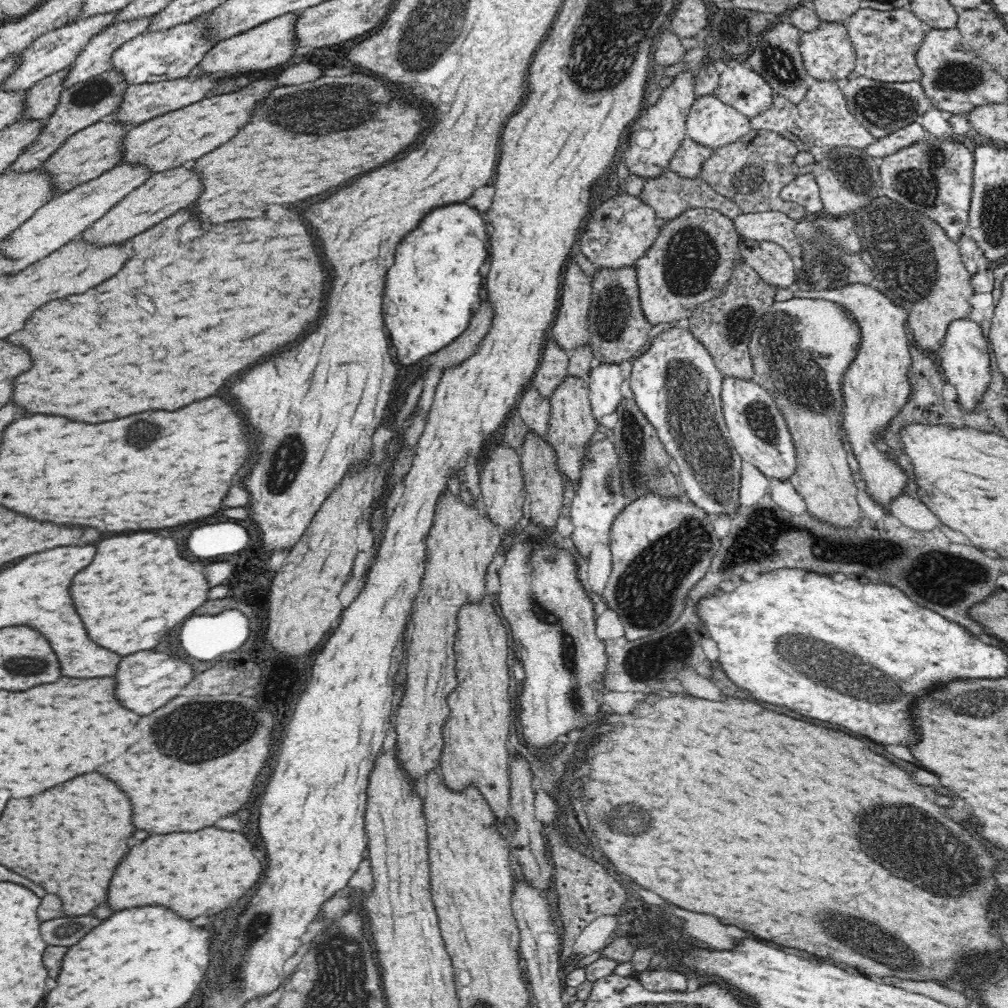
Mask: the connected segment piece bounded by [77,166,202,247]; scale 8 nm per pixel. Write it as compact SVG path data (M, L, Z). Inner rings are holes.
M180 166L176 170L168 170L168 172L151 174L150 178L144 180L144 184L140 184L126 197L120 198L119 202L116 202L116 205L108 210L103 218L92 222L84 233L78 236L77 240L96 245L96 247L118 244L122 240L128 240L128 238L148 230L150 226L158 224L160 220L176 214L180 208L190 206L200 196L200 192L202 192L200 178L184 166Z

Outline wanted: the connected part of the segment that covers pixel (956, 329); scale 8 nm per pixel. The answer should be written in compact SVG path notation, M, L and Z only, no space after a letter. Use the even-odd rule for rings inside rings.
M968 316L958 318L946 326L943 341L937 359L945 380L957 390L955 406L974 409L981 402L982 394L990 382L990 354L983 328Z

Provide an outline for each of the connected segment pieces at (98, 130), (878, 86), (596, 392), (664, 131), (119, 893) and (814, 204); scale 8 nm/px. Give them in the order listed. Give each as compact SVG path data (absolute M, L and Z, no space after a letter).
M102 120L79 130L68 136L52 156L48 156L38 168L34 171L46 173L50 177L52 185L52 196L64 194L80 184L98 178L101 174L108 172L120 163L122 158L122 138L130 126L110 123L108 120Z
M860 75L840 82L840 88L842 88L851 113L860 124L863 124L872 133L875 139L882 138L906 124L910 125L932 105L924 93L922 85L916 80L912 80L912 82L880 82Z
M595 361L586 381L592 414L600 421L602 416L612 414L623 398L620 392L620 386L625 381L622 370L615 362Z
M686 68L678 72L671 83L663 88L654 106L639 116L635 124L631 124L629 138L621 154L629 172L642 178L654 178L669 166L674 151L687 136L685 118L695 97L695 75Z
M204 828L192 834L164 834L164 836L150 836L142 844L134 846L124 862L116 868L108 888L108 906L112 910L120 908L134 908L134 906L168 906L168 910L176 912L180 918L192 920L206 914L222 912L228 902L244 896L260 878L262 860L256 856L258 852L246 840L246 836L236 832L226 832L218 828Z
M812 174L797 175L788 186L784 186L784 190L781 190L781 197L785 201L802 206L808 216L824 211L819 187Z

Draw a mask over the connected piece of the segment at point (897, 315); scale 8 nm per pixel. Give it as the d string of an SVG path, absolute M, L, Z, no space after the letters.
M844 284L834 290L800 290L795 297L824 299L835 302L846 309L860 327L861 344L858 354L848 364L842 374L840 391L842 391L842 426L847 430L847 439L852 445L853 454L859 464L861 480L866 483L865 489L875 498L877 504L888 509L892 498L904 492L908 476L896 465L896 462L880 452L874 445L884 426L894 418L900 408L906 404L910 394L908 368L910 368L909 341L905 337L904 324L908 311L896 306L882 291L868 284Z

